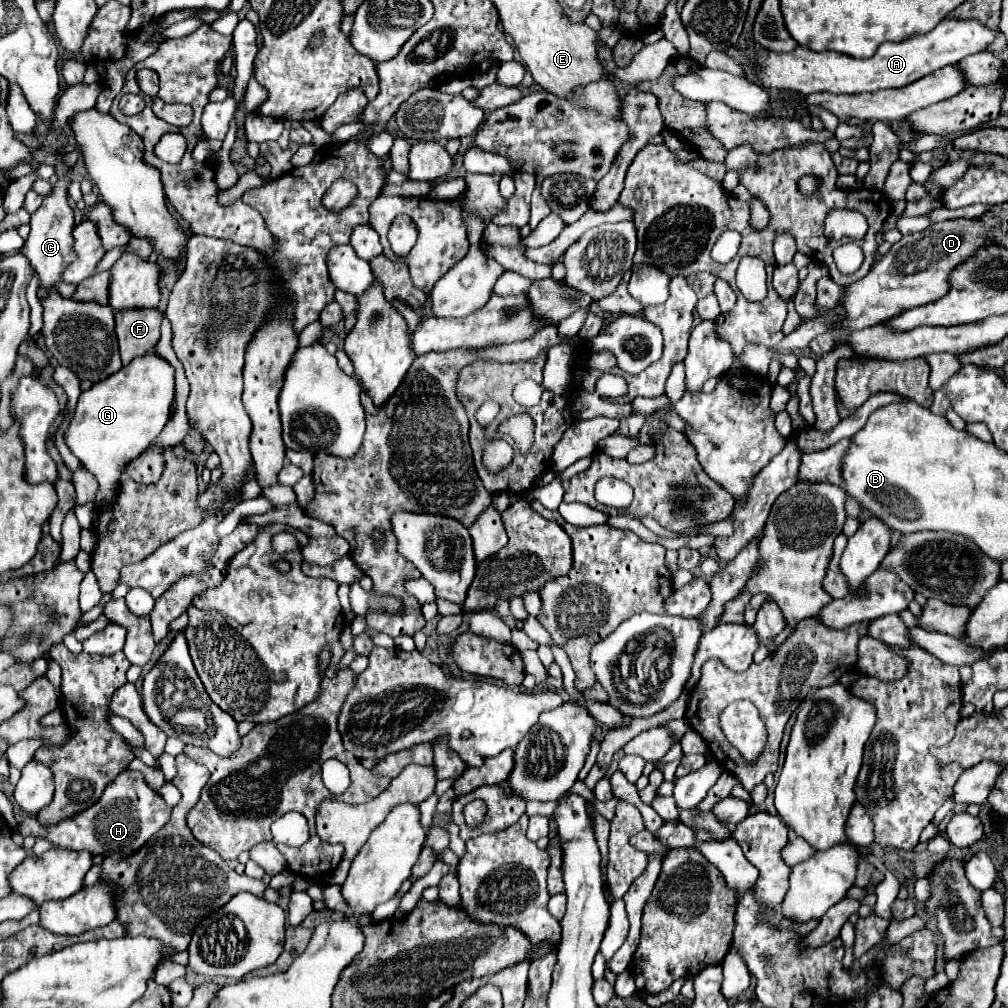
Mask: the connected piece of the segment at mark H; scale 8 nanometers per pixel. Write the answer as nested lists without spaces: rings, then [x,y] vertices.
[[[122,771],[114,785],[106,787],[106,793],[100,797],[96,805],[90,809],[78,813],[70,821],[62,821],[62,825],[52,827],[40,827],[36,817],[26,817],[22,823],[18,823],[16,831],[22,837],[46,837],[54,847],[74,849],[74,851],[90,851],[92,855],[112,855],[112,857],[126,857],[140,849],[166,821],[170,819],[170,807],[164,803],[164,799],[152,791],[144,783],[144,775],[138,771]]]

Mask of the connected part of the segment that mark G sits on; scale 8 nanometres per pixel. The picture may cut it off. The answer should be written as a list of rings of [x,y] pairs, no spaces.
[[[156,353],[134,357],[130,365],[122,367],[106,381],[94,383],[88,391],[82,391],[76,405],[76,415],[66,431],[66,445],[98,479],[100,487],[96,505],[104,505],[104,501],[114,497],[124,463],[146,451],[154,437],[162,431],[170,417],[172,401],[174,367]]]

